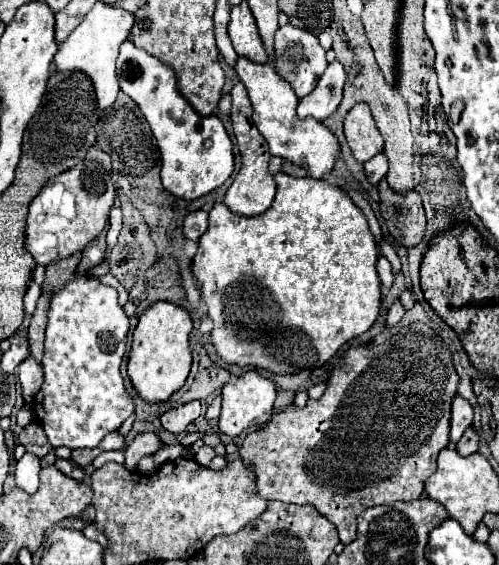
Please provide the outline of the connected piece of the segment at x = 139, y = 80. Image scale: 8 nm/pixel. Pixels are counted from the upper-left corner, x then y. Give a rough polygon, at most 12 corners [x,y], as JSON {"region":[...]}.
{"region":[[125,40],[121,90],[157,138],[161,180],[195,200],[233,174],[217,114],[181,96],[171,66]]}

